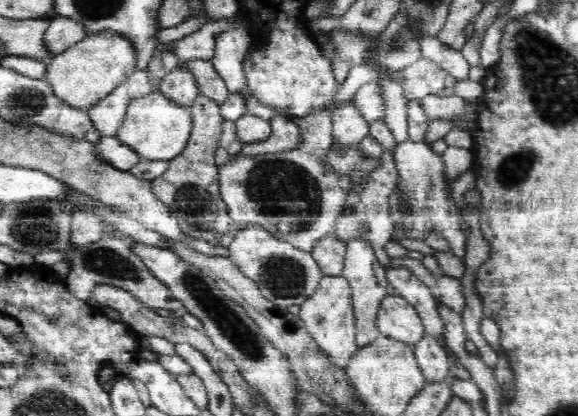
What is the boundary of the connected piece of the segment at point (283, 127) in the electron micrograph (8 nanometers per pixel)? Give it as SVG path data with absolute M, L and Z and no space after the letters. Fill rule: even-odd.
M275 117L269 121L272 133L264 141L244 144L240 154L258 155L298 149L302 145L302 128L297 119Z

